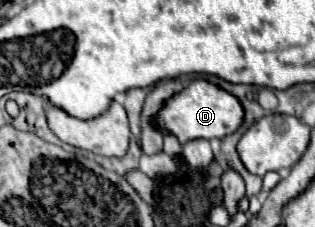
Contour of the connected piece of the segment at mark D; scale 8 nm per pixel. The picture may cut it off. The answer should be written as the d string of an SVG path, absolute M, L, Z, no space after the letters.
M199 78L199 80L193 80L179 94L175 94L171 100L167 100L167 104L157 116L157 126L167 128L181 140L181 144L185 144L195 138L205 138L205 140L225 138L243 124L243 118L245 118L245 110L237 100L237 96L225 92L213 82Z

